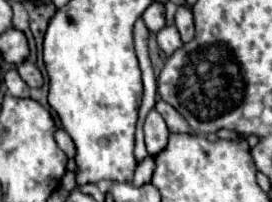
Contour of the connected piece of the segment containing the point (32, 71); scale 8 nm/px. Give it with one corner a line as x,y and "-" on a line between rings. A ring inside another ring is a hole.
23,61
19,67
17,67
21,79
29,85
29,87
41,87
43,85
43,77
39,73
39,69
31,63
31,61

